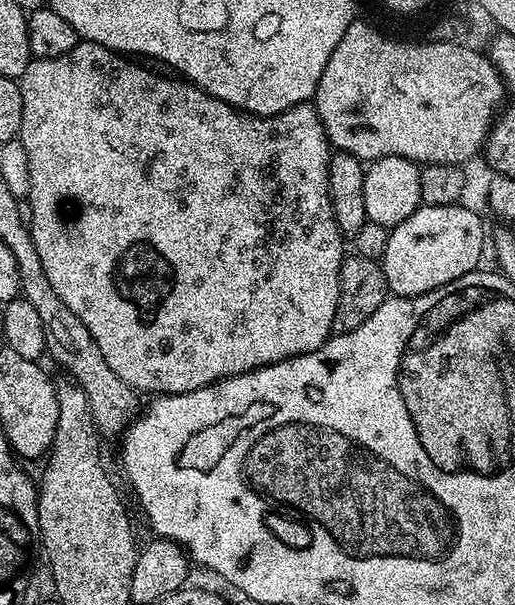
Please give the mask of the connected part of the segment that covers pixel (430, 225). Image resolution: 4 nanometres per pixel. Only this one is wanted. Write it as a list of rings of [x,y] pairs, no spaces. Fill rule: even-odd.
[[[420,205],[418,210],[413,212],[413,216],[409,216],[409,220],[405,220],[401,224],[390,227],[387,235],[387,243],[385,244],[385,256],[381,260],[383,271],[385,272],[385,280],[387,281],[387,289],[394,297],[412,298],[418,294],[425,292],[433,292],[433,288],[441,288],[445,284],[449,284],[453,280],[457,280],[461,276],[465,276],[469,271],[476,269],[480,265],[479,262],[483,258],[483,222],[471,210],[466,210],[466,205],[457,206],[424,206]]]

